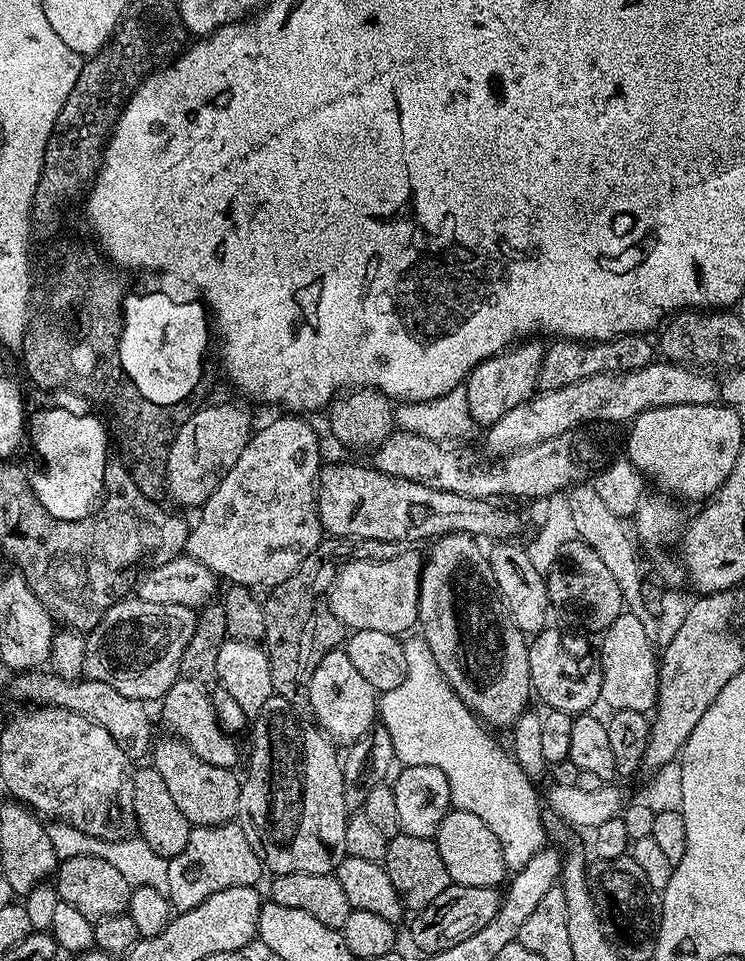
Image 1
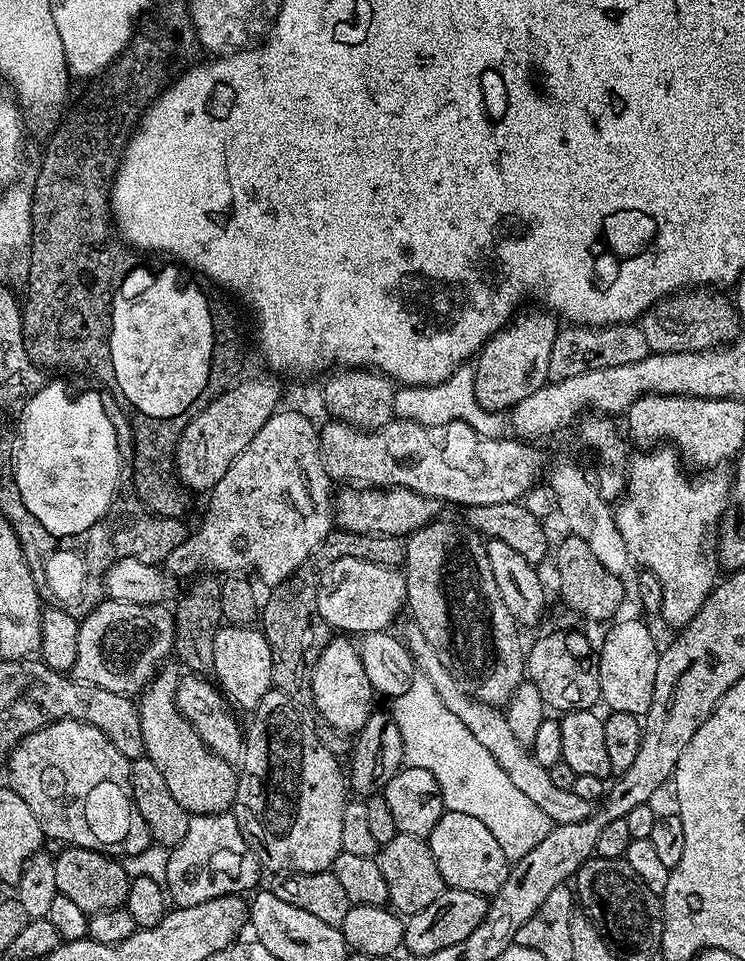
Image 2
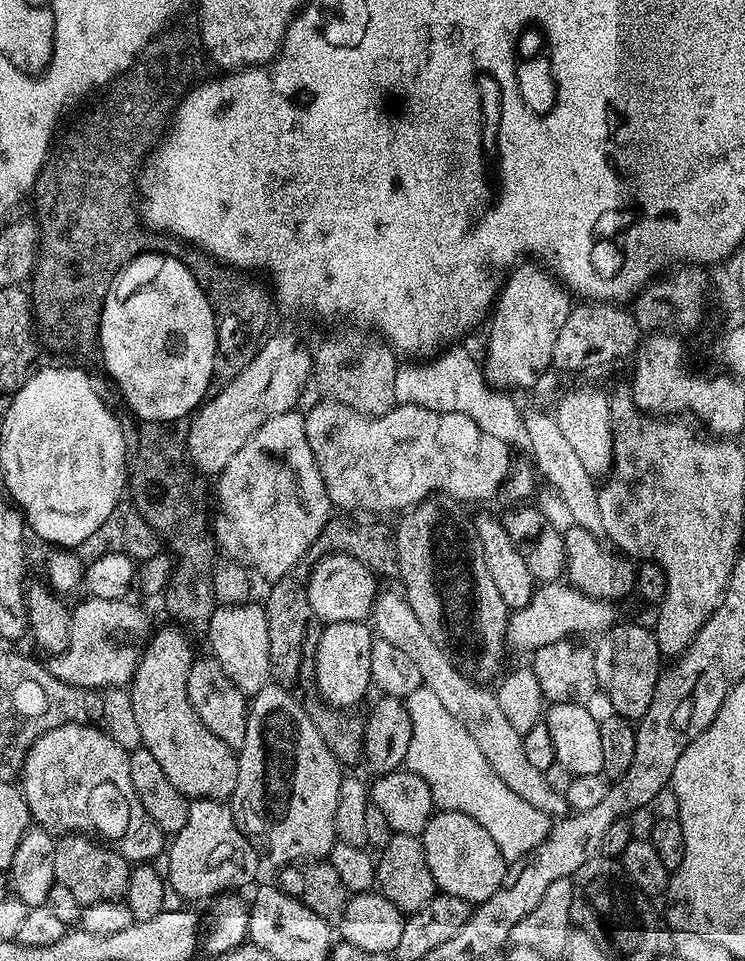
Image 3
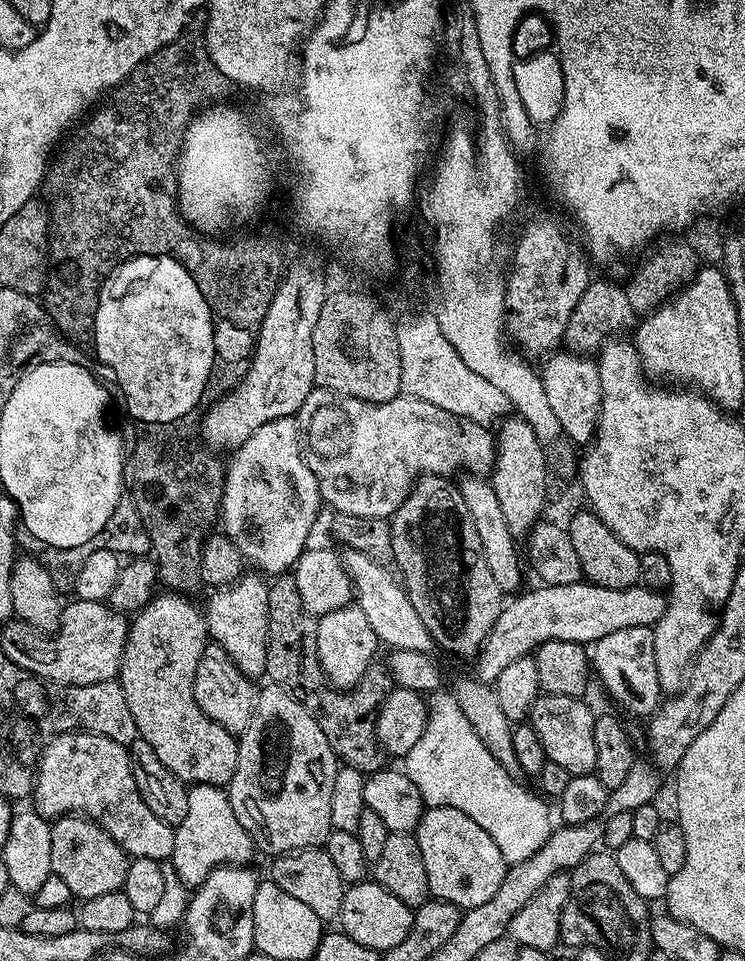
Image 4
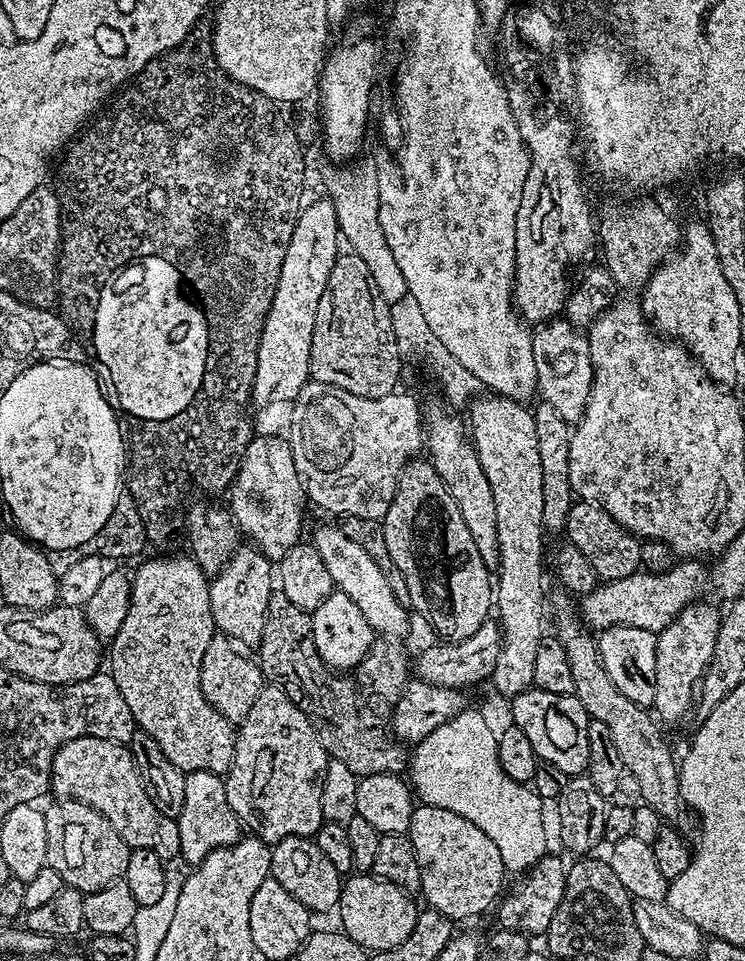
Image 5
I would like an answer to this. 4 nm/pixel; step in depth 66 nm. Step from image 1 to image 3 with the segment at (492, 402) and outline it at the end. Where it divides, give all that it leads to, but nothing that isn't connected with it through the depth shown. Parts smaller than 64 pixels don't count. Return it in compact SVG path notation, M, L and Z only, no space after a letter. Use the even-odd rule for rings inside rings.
M521 262L509 271L500 295L490 313L488 328L488 349L482 356L484 379L493 388L514 390L512 388L532 388L544 376L544 371L552 368L554 345L570 310L574 306L573 297L557 277L547 267L536 262Z

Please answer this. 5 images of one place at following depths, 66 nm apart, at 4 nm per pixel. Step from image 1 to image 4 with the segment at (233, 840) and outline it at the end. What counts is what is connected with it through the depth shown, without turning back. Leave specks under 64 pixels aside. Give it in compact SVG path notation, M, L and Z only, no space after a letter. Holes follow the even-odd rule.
M194 784L188 788L186 818L175 825L172 864L184 887L194 890L216 868L244 866L249 863L254 845L250 834L238 822L227 791L218 784Z

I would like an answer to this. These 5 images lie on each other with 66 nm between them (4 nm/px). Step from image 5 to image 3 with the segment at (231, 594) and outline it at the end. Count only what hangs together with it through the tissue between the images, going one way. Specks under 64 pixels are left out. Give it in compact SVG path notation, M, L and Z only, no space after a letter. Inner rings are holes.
M245 602L243 604L226 604L218 606L214 610L214 614L208 623L208 631L206 639L212 647L210 652L211 659L218 662L218 666L222 666L222 670L226 674L226 678L230 678L230 682L234 682L234 686L239 692L243 692L245 697L251 698L255 696L258 690L262 690L272 680L272 663L270 662L270 630L268 629L268 619L264 613L263 603Z

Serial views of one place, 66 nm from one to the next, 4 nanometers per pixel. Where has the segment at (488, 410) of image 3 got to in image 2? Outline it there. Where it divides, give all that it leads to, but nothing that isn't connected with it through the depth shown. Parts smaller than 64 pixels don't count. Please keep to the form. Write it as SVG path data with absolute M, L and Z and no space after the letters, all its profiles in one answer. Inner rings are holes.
M460 365L450 378L429 385L407 385L399 387L394 398L393 415L399 420L416 421L420 425L448 425L452 421L466 421L472 429L484 437L502 438L508 424L499 412L486 411L474 394L475 369L471 365Z

